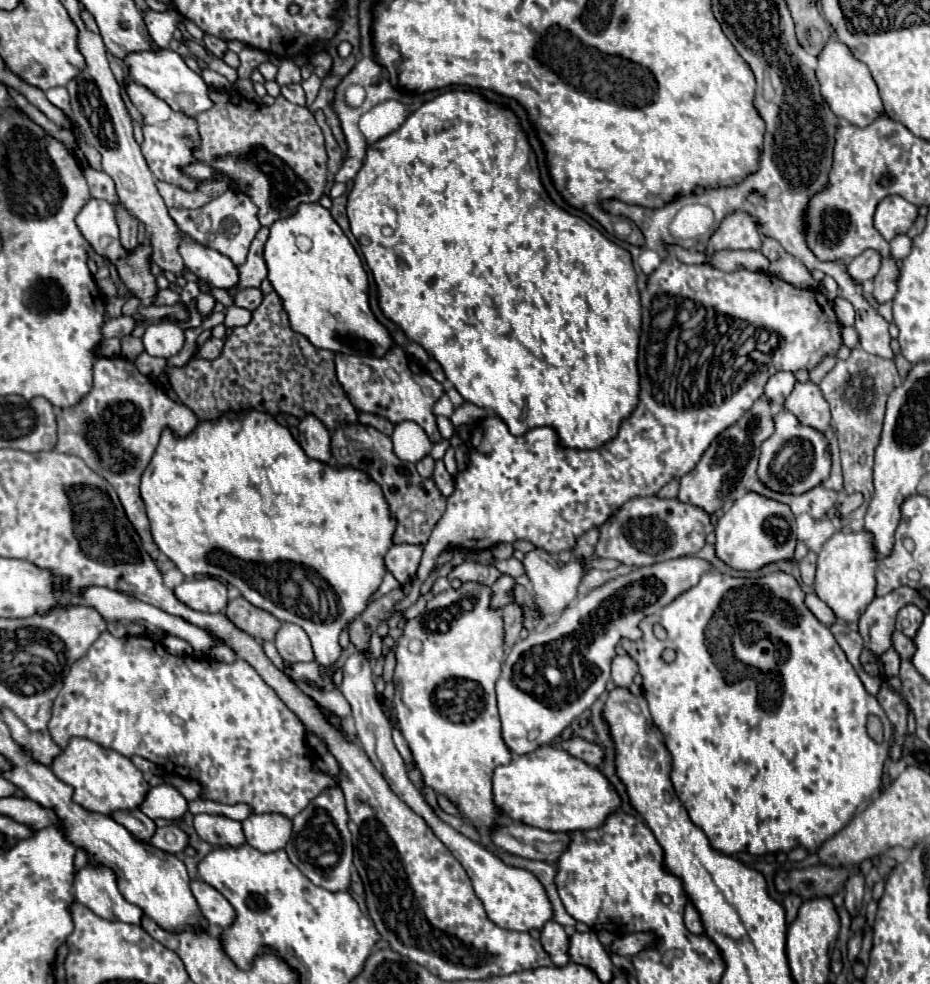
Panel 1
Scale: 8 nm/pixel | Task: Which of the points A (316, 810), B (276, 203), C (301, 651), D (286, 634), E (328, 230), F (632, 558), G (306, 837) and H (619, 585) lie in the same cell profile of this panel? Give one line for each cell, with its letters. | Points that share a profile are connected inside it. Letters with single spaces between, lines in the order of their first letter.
A G
B
C D
E
F
H

